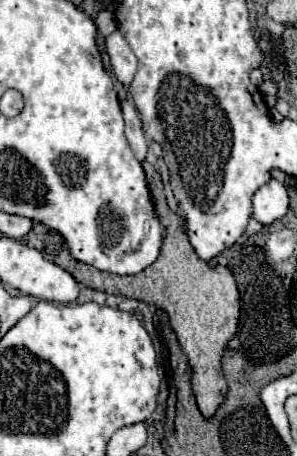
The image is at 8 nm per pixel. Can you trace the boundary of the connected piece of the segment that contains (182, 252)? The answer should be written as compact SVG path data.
M147 161L143 163L143 169L147 173L147 181L151 187L157 217L165 229L161 253L151 267L143 269L137 275L113 275L113 273L97 271L95 267L89 267L89 265L73 259L67 249L65 239L57 231L53 231L41 223L33 223L33 229L27 235L27 245L39 249L43 253L43 257L47 257L55 265L67 269L79 283L83 283L87 287L93 287L93 289L99 289L99 291L105 291L111 295L125 295L125 297L139 299L139 301L145 301L145 303L165 309L169 313L171 327L173 327L185 355L189 357L189 365L193 369L193 391L197 397L199 411L203 413L203 417L209 419L215 415L215 411L219 409L219 405L225 401L225 395L227 395L227 383L225 383L225 377L221 371L221 355L223 355L223 349L227 347L229 339L237 331L239 311L241 311L239 289L237 289L233 273L227 267L221 267L221 265L209 267L203 259L199 259L199 255L187 241L187 233L183 229L183 225L185 225L183 217L177 211L171 211L165 203L165 191L163 191L163 183L161 183L157 169Z

